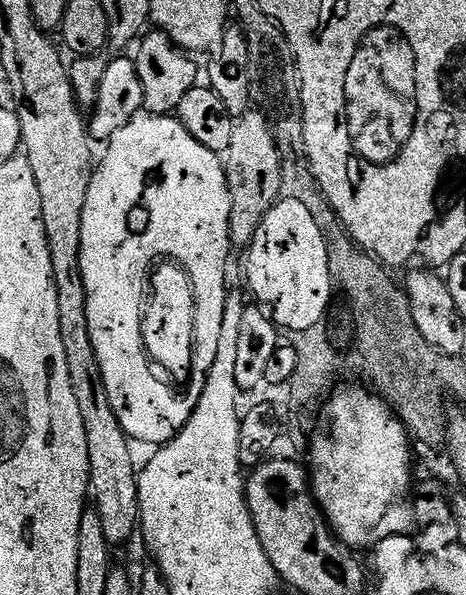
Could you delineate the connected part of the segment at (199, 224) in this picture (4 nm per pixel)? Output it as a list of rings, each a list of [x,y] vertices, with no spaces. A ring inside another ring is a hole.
[[[147,111],[141,112],[134,119],[130,119],[130,123],[126,123],[126,127],[122,127],[118,131],[114,131],[114,135],[107,138],[106,145],[108,145],[108,150],[104,153],[104,158],[99,158],[98,164],[95,166],[92,182],[90,187],[86,191],[86,203],[82,207],[82,243],[80,244],[80,271],[78,274],[79,280],[83,282],[84,290],[86,291],[86,319],[88,320],[88,330],[92,336],[92,342],[96,348],[96,358],[100,364],[100,376],[102,378],[102,384],[104,386],[104,392],[108,394],[108,402],[111,403],[112,409],[116,412],[116,418],[120,421],[120,426],[124,429],[125,433],[129,434],[133,442],[145,441],[146,444],[152,445],[151,447],[163,447],[168,444],[172,438],[177,437],[182,431],[182,427],[187,423],[187,421],[192,418],[192,411],[195,409],[196,404],[192,401],[177,400],[177,397],[173,396],[169,388],[165,388],[164,385],[160,385],[159,381],[152,381],[152,373],[148,373],[148,365],[144,365],[144,353],[140,353],[140,329],[136,329],[136,316],[138,316],[138,306],[142,305],[142,313],[144,313],[144,323],[146,323],[146,339],[148,339],[148,349],[150,349],[150,355],[166,365],[168,369],[172,369],[178,377],[197,377],[196,385],[172,385],[171,389],[195,389],[198,391],[203,391],[208,382],[208,376],[210,371],[214,367],[216,362],[216,356],[218,355],[218,342],[222,339],[222,315],[226,311],[226,299],[228,298],[230,292],[230,286],[228,286],[228,252],[233,252],[234,246],[232,243],[232,236],[230,235],[230,191],[228,190],[228,176],[224,174],[224,163],[221,154],[215,153],[215,151],[206,148],[202,143],[198,141],[183,126],[179,118],[176,115],[165,115],[162,113],[150,113]],[[157,253],[162,253],[160,257],[156,257],[156,263],[160,261],[160,267],[156,269],[162,269],[158,275],[144,275],[145,265],[151,261],[151,258],[156,256]]]

